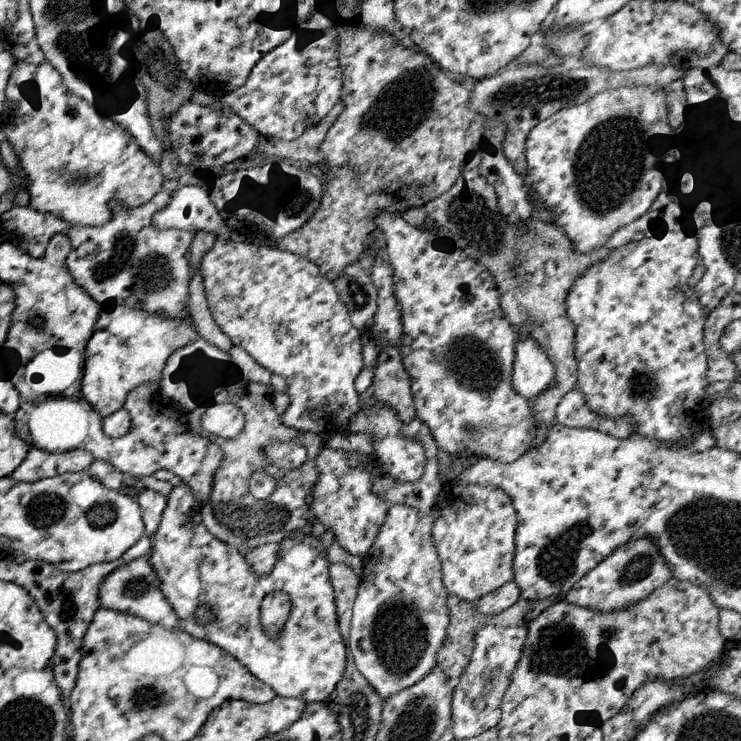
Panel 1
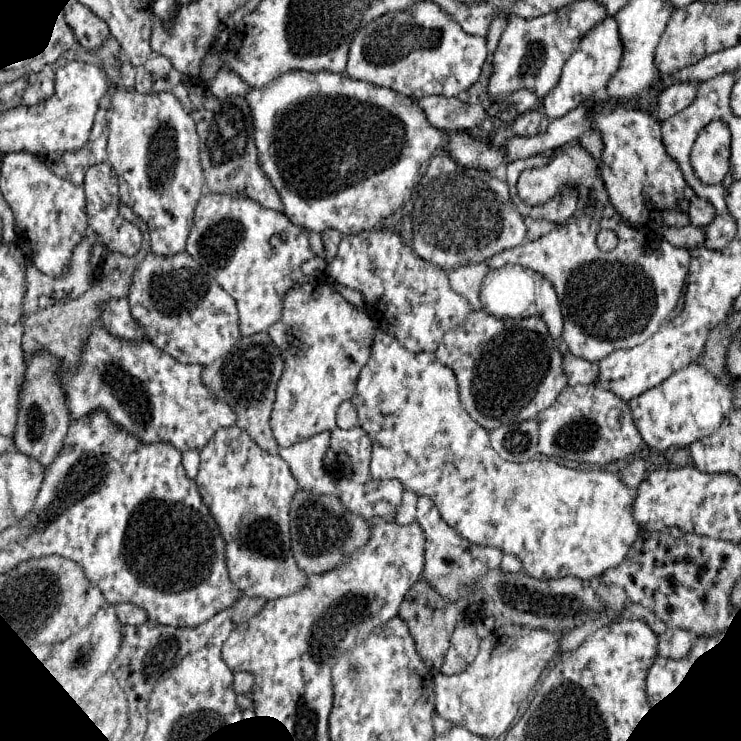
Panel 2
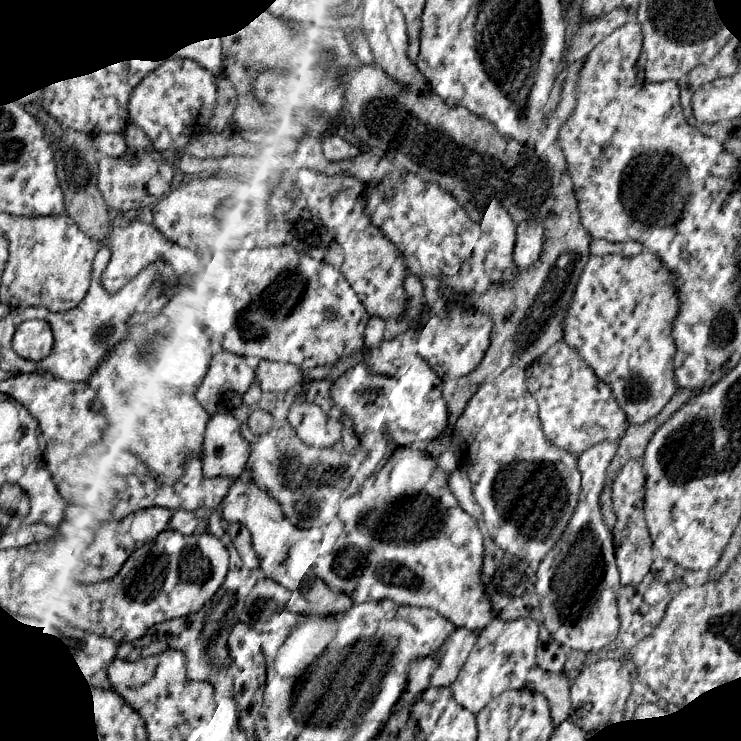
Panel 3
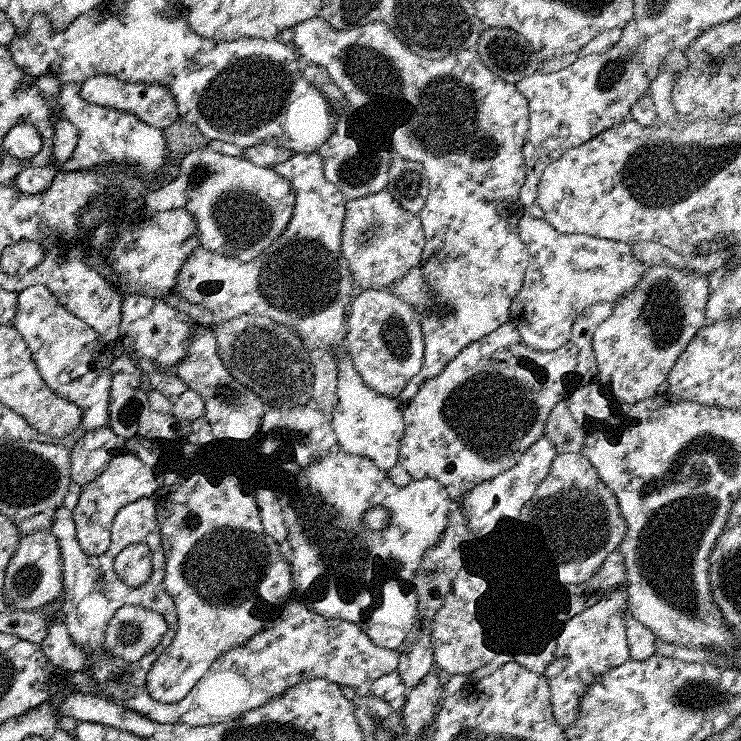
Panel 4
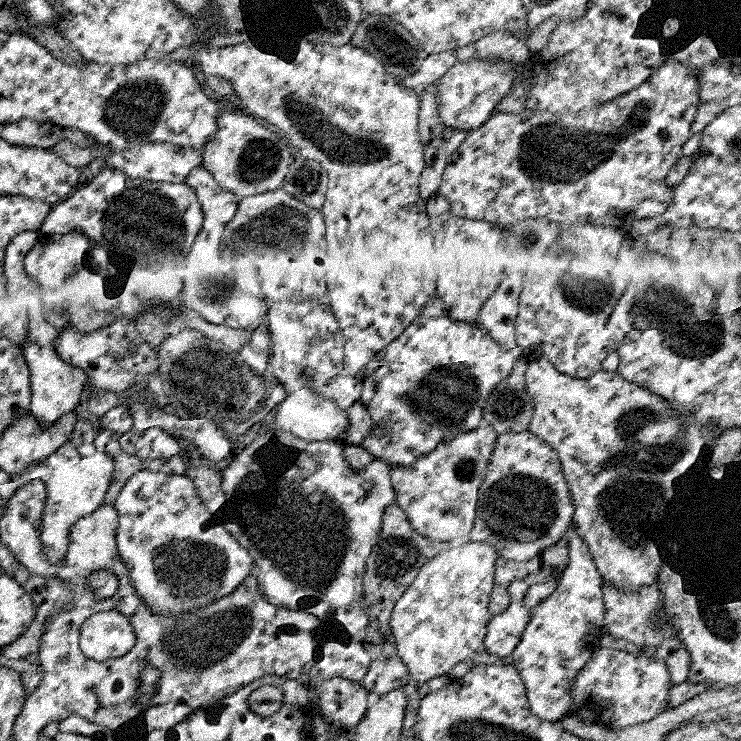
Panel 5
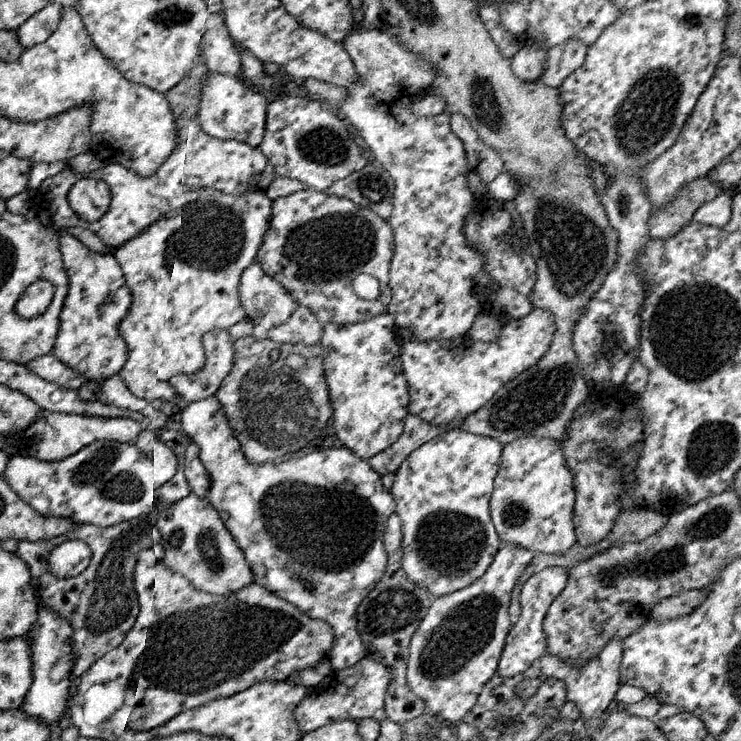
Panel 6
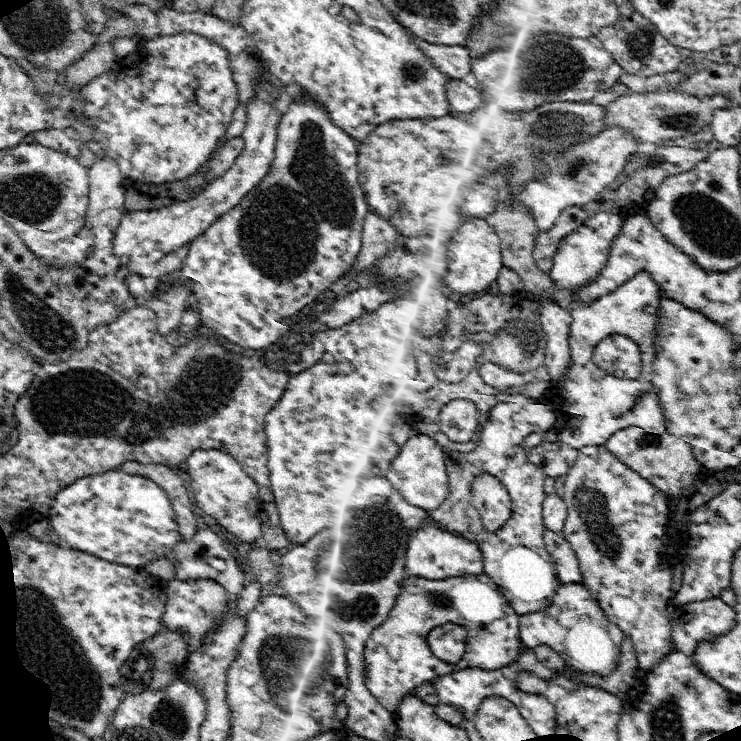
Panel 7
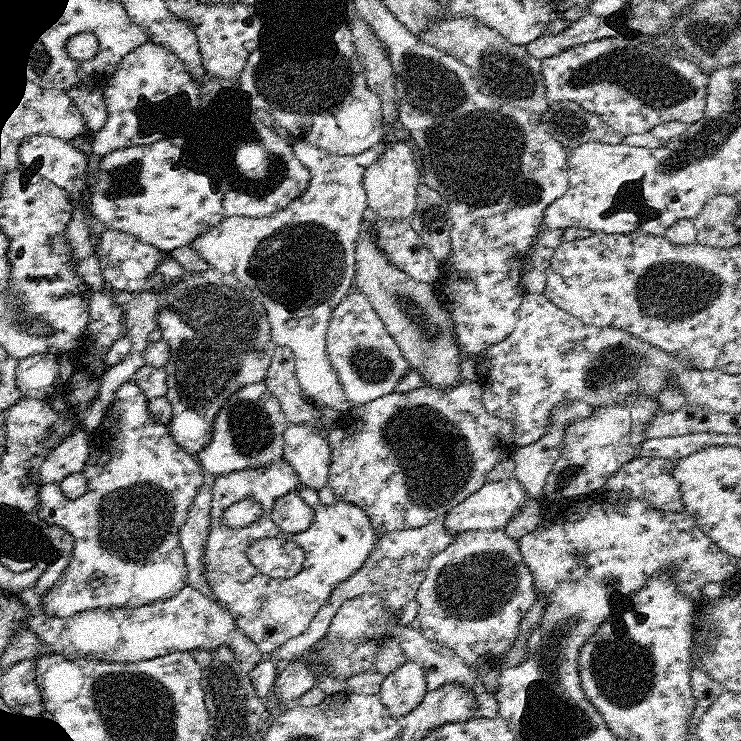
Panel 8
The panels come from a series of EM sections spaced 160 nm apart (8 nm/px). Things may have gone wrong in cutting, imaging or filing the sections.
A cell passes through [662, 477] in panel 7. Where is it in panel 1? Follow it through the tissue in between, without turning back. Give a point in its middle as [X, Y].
[133, 588]

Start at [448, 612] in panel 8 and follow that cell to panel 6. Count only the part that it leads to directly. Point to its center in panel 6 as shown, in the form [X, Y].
[531, 503]

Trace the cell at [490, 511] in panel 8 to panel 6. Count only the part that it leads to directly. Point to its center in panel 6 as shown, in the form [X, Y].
[441, 492]

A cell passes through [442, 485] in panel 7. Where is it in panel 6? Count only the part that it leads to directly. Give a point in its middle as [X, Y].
[266, 304]

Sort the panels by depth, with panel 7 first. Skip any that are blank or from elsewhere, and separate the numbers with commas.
7, 1, 3, 6, 2, 5, 4, 8

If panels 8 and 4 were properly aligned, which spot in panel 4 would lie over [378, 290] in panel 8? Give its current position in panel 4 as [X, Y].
[384, 275]

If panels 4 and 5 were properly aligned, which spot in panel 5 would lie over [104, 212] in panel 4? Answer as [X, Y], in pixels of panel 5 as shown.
[4, 232]

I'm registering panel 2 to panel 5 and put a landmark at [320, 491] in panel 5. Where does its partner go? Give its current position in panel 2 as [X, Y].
[335, 182]

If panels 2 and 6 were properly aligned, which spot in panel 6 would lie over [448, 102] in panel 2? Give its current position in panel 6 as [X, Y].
[201, 489]

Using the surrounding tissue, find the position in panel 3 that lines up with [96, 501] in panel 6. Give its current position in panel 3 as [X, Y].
[166, 601]

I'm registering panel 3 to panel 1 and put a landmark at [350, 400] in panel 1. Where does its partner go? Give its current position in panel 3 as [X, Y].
[369, 351]

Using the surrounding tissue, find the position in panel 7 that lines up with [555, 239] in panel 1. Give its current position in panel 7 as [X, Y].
[126, 207]

